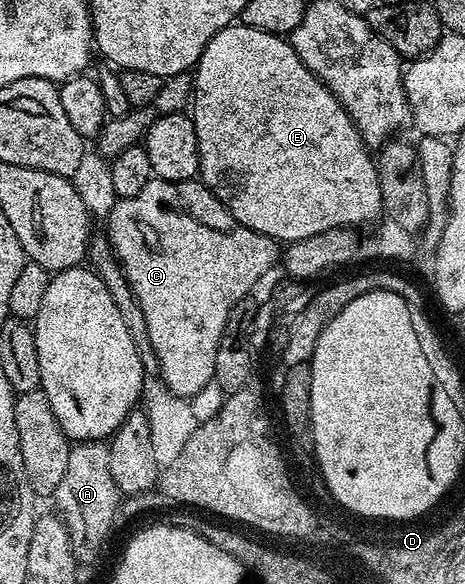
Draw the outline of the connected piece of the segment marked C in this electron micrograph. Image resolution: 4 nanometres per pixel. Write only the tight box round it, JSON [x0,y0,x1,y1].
[106,176,281,399]

